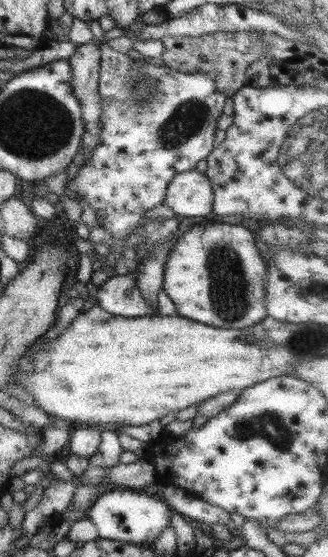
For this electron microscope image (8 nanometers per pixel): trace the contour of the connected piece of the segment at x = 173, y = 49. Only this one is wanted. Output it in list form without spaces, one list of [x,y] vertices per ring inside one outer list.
[[[244,31],[215,32],[200,36],[167,36],[161,42],[164,48],[160,58],[165,66],[181,73],[205,74],[215,84],[215,89],[227,98],[244,86],[246,67],[254,61],[264,59],[269,52],[269,49],[264,49],[266,43],[255,33]]]

